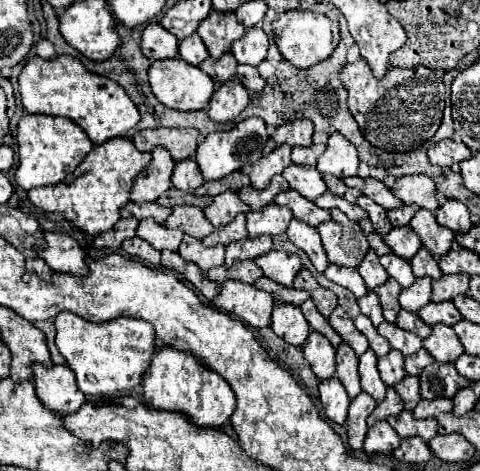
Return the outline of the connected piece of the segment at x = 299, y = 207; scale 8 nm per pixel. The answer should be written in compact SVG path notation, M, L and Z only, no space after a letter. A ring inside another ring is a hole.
M287 190L287 192L281 192L275 196L275 202L281 204L281 206L287 206L291 208L293 216L309 226L319 226L321 222L327 222L331 218L329 210L323 210L323 208L317 208L315 202L303 198L299 192L295 190Z

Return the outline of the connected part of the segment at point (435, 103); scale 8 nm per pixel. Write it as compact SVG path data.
M361 58L359 62L345 64L339 78L349 92L349 110L367 142L389 152L409 152L421 146L421 142L415 142L415 136L427 140L437 132L445 108L445 86L433 70L425 66L405 70L389 68L389 72L377 80L369 64Z

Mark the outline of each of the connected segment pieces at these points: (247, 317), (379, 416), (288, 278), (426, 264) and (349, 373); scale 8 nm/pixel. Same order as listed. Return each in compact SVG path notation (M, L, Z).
M229 280L221 286L219 294L213 298L213 304L225 312L235 314L253 328L263 328L271 324L275 302L269 292L259 290L253 284Z
M387 388L387 398L377 404L377 408L371 412L367 424L373 426L375 422L385 420L387 416L397 414L397 412L401 412L401 410L403 410L403 400L401 400L401 396L397 396L397 392L395 392L393 388Z
M271 250L265 256L257 256L255 264L263 270L263 274L283 286L291 286L297 272L301 270L301 258L297 254L289 254L283 250Z
M419 248L419 252L411 258L411 268L413 268L415 276L429 276L433 280L439 280L443 276L437 260L433 258L433 254L427 248Z
M341 342L337 348L337 378L345 386L349 398L355 398L361 392L359 372L357 372L357 354L345 342Z

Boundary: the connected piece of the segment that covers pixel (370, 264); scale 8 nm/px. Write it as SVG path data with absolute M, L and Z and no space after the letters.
M373 250L367 252L367 256L363 258L363 262L359 264L357 270L363 276L363 280L365 280L365 284L367 284L369 290L375 290L377 286L381 286L389 278L387 272L385 272L385 268L379 264L379 256Z

